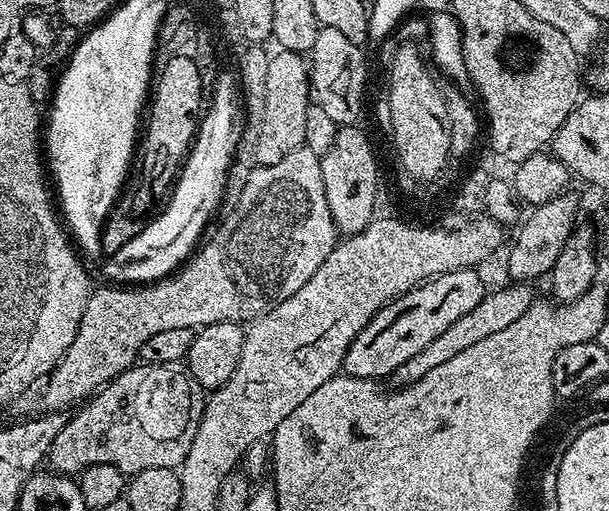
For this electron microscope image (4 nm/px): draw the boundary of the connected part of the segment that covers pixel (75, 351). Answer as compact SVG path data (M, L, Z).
M302 147L281 158L281 162L255 167L249 174L249 182L245 182L245 190L241 190L241 198L226 213L227 221L178 271L142 286L96 287L87 300L85 314L81 314L81 326L77 338L73 338L73 346L69 346L42 385L42 407L67 410L70 404L78 405L94 396L104 384L132 367L141 345L160 330L198 330L222 320L250 322L297 294L297 290L317 274L317 266L329 258L337 243L337 229L325 198L319 162L320 157L310 155L306 147Z

